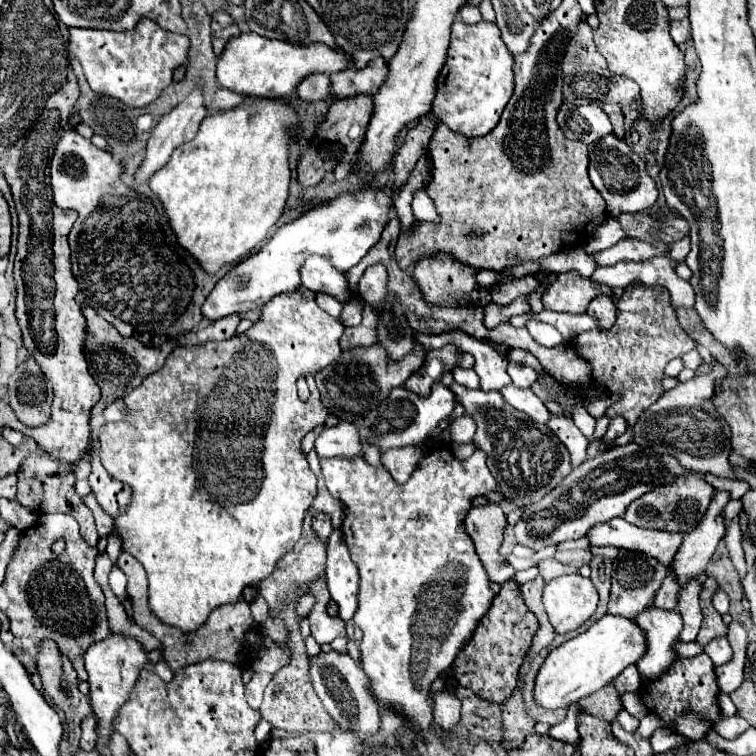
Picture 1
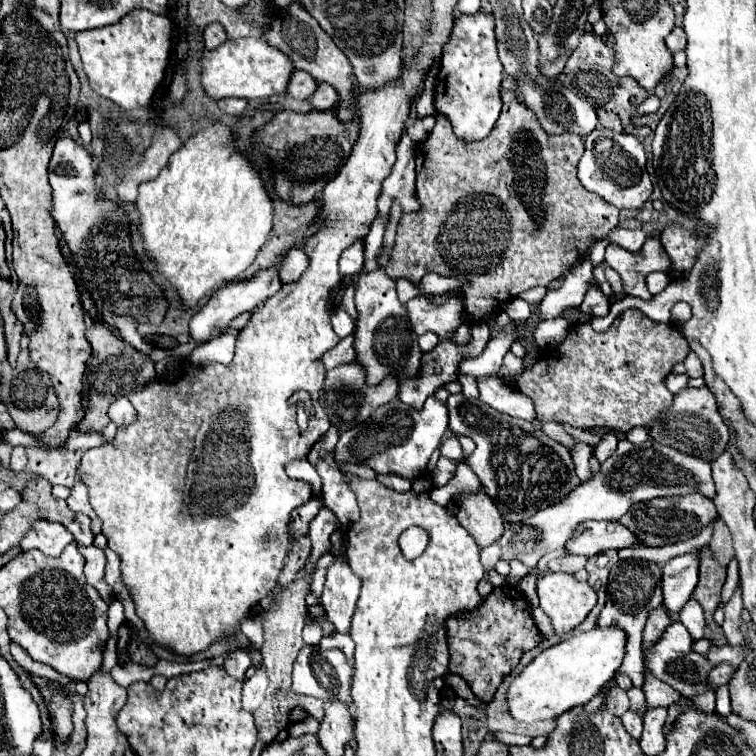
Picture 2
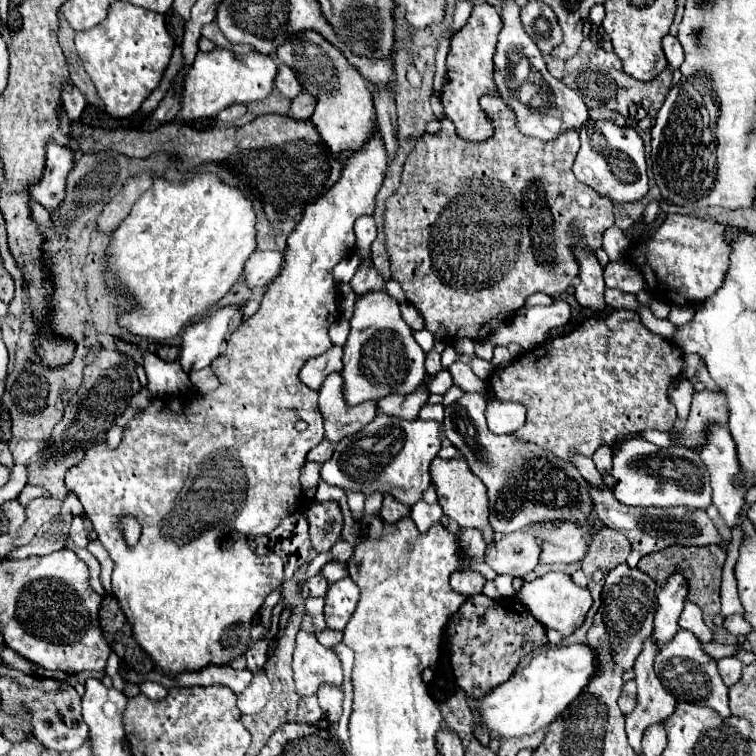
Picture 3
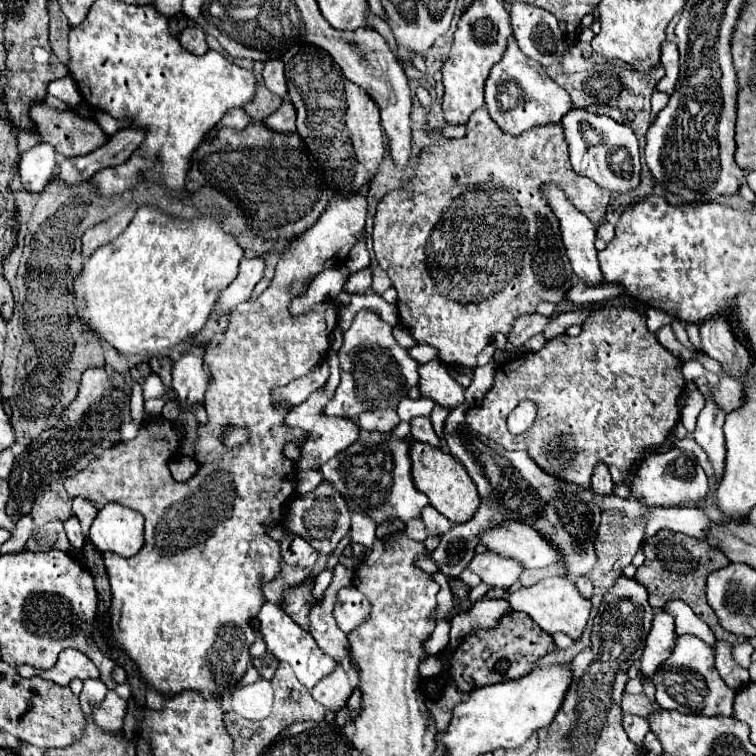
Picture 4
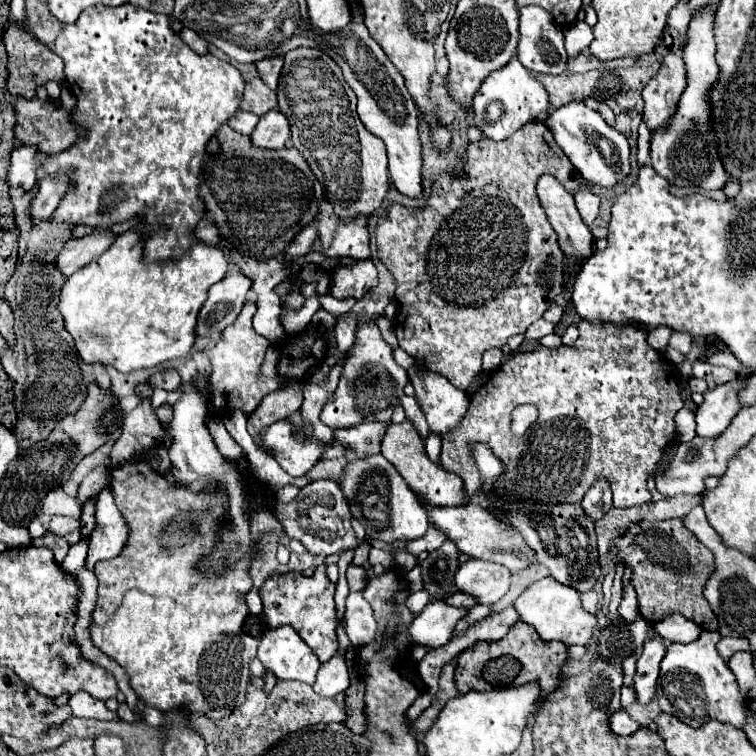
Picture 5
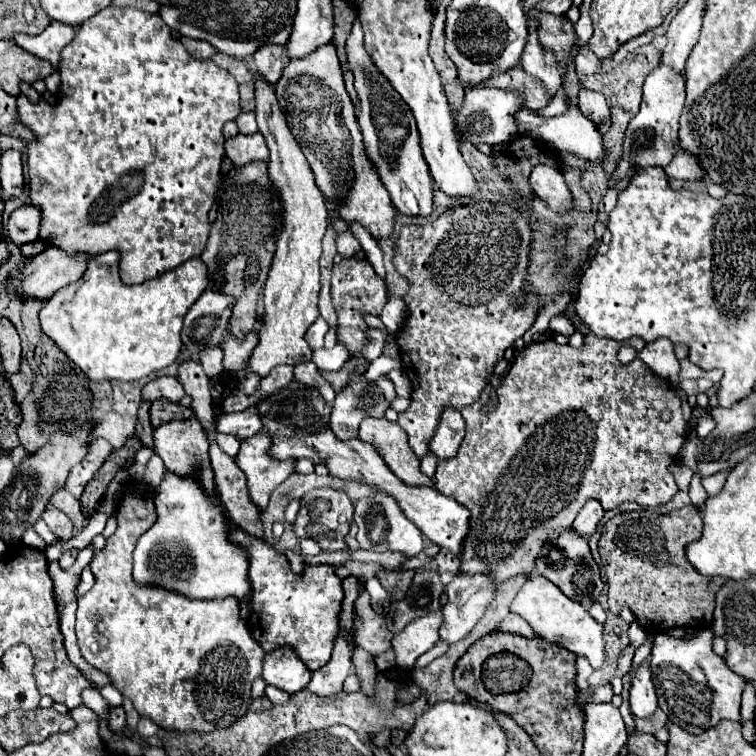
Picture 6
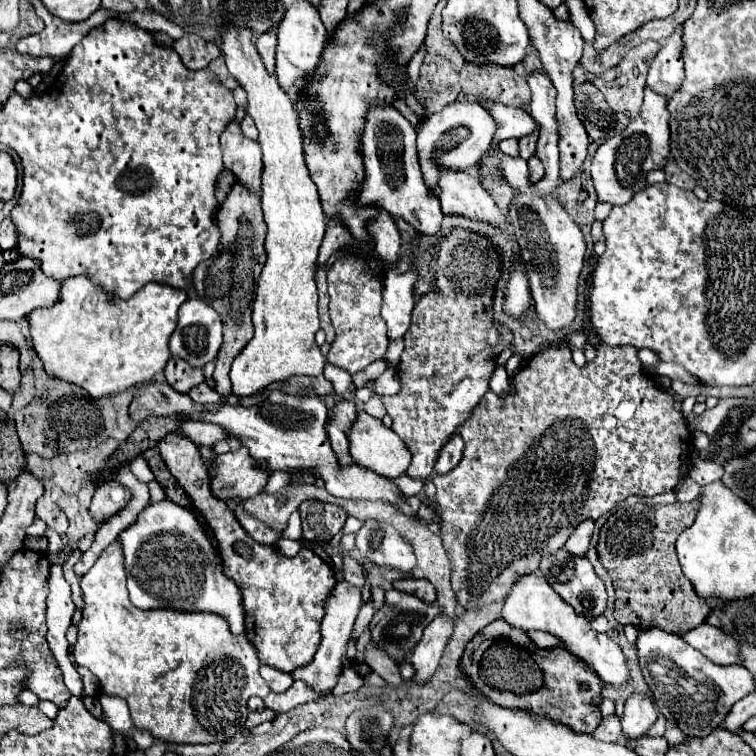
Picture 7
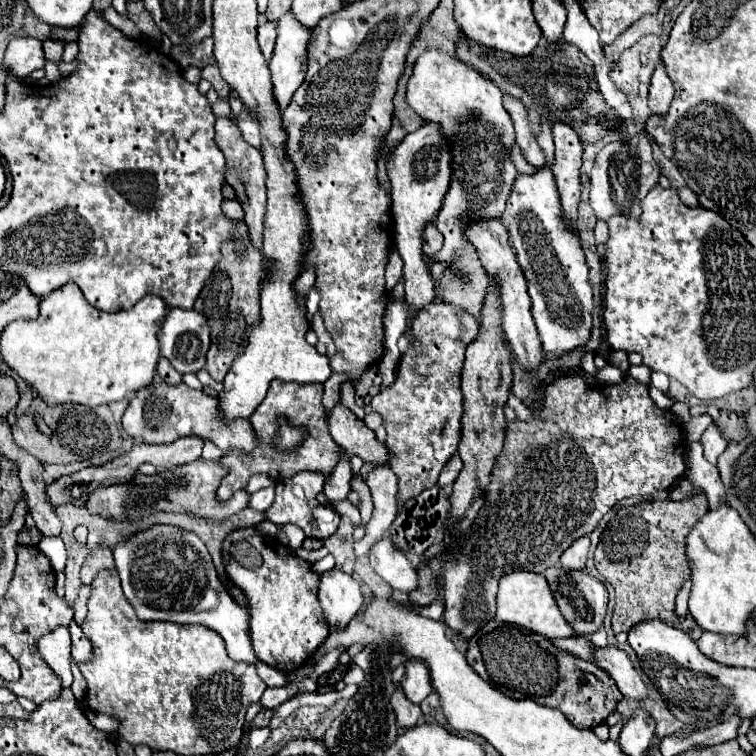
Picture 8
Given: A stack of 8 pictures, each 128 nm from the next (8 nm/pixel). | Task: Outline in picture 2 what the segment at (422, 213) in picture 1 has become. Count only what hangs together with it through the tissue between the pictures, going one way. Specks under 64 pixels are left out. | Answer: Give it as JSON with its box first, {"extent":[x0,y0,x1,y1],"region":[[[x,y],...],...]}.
{"extent":[378,134,421,214],"region":[[[402,134],[402,140],[396,148],[396,164],[392,168],[392,174],[382,184],[382,192],[378,198],[379,214],[384,214],[394,199],[399,201],[403,212],[418,212],[421,209],[414,190],[414,150],[414,142],[408,138],[408,134]]]}

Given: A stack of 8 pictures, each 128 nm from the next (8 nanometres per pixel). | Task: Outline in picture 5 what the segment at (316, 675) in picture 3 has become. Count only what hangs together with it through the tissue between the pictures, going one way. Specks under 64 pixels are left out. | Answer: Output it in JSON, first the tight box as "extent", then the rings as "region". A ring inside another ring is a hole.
{"extent":[246,588,320,684],"region":[[[252,588],[252,590],[250,590],[250,594],[246,594],[246,602],[248,602],[250,612],[262,618],[262,598],[260,598],[260,594],[258,594],[258,590],[256,590],[256,588]],[[278,626],[274,630],[266,628],[260,638],[258,658],[266,670],[276,674],[276,678],[292,678],[306,684],[316,680],[320,668],[318,656],[290,626]]]}

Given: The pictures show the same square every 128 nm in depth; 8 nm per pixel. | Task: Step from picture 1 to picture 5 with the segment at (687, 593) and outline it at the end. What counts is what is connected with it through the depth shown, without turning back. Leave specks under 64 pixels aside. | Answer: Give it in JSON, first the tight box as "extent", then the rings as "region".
{"extent":[654,614,702,642],"region":[[[670,614],[668,618],[662,618],[662,622],[654,624],[654,630],[668,642],[694,642],[702,632],[698,624],[690,622],[690,618],[684,618],[682,614]]]}

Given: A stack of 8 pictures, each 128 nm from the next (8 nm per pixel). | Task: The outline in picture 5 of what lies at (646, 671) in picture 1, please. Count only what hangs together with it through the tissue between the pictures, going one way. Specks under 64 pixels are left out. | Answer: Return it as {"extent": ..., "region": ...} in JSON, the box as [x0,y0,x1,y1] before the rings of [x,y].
{"extent":[658,630,746,728],"region":[[[704,630],[702,636],[688,644],[668,644],[668,652],[660,664],[658,676],[658,702],[666,714],[680,718],[682,722],[694,726],[704,726],[710,720],[728,722],[736,728],[746,724],[746,704],[744,696],[738,690],[736,678],[726,662],[716,650],[720,634]]]}

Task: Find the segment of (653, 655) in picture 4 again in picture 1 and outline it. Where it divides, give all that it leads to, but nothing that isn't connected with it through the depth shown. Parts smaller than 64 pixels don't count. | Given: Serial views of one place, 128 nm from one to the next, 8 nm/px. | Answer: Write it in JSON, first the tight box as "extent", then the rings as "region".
{"extent":[672,490,728,584],"region":[[[716,490],[706,514],[702,516],[702,522],[698,522],[698,526],[686,534],[672,564],[680,584],[704,574],[706,562],[712,558],[718,542],[724,538],[724,506],[728,500],[728,492]]]}

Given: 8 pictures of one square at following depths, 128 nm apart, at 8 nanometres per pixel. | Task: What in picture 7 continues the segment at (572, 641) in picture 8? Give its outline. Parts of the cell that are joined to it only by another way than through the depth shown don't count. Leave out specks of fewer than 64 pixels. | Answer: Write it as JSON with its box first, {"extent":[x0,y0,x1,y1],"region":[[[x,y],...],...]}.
{"extent":[526,630,562,648],"region":[[[530,630],[530,632],[526,632],[530,638],[532,638],[532,642],[536,644],[536,646],[540,646],[540,648],[552,648],[552,646],[562,646],[562,642],[558,640],[558,638],[554,638],[552,634],[546,634],[546,632],[542,632],[542,630]]]}

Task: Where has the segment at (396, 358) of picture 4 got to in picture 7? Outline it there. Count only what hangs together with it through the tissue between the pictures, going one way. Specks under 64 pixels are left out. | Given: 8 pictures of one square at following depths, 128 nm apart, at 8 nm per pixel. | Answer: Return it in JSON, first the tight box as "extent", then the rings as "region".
{"extent":[328,400,358,466],"region":[[[340,400],[338,404],[334,404],[332,408],[332,418],[328,422],[328,436],[332,442],[334,452],[338,454],[338,462],[342,466],[348,466],[352,462],[350,452],[348,452],[348,438],[346,438],[346,430],[350,430],[350,426],[354,424],[354,418],[358,414],[358,406],[352,400]]]}

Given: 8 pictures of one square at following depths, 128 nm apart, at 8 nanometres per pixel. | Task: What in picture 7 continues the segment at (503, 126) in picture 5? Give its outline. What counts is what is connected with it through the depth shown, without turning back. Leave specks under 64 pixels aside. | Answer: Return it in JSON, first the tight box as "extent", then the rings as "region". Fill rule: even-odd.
{"extent":[416,100,496,194],"region":[[[454,100],[444,110],[426,118],[422,122],[422,126],[418,128],[418,140],[416,140],[418,142],[418,160],[420,160],[420,168],[422,168],[426,184],[438,194],[440,170],[450,168],[450,170],[476,172],[476,164],[488,152],[488,148],[494,140],[494,132],[496,132],[496,122],[494,122],[492,114],[478,102],[470,102],[470,100]],[[460,126],[464,126],[466,134],[460,136],[460,140],[458,140],[454,130]]]}

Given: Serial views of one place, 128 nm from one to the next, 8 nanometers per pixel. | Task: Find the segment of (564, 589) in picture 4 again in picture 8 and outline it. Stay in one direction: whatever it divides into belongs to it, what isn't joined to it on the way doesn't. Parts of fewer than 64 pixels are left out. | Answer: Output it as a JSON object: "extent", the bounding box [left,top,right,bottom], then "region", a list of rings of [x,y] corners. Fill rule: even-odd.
{"extent":[496,572,648,698],"region":[[[512,572],[500,578],[500,590],[498,590],[498,610],[496,618],[500,622],[518,624],[522,628],[528,628],[536,634],[542,634],[544,638],[564,638],[564,636],[578,636],[574,630],[570,630],[570,624],[566,618],[562,618],[562,612],[558,610],[558,604],[554,602],[550,594],[550,586],[542,574],[536,572]],[[616,646],[594,648],[594,662],[616,682],[618,690],[628,698],[646,698],[648,690],[640,680],[638,672],[634,670],[628,654]]]}

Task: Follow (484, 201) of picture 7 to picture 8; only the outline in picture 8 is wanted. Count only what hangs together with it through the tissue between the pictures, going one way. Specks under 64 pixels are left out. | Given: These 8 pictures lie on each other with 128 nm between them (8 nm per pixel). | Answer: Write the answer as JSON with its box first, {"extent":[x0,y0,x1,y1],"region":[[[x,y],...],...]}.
{"extent":[464,218,542,368],"region":[[[482,218],[478,222],[470,222],[470,226],[464,226],[464,234],[478,248],[480,260],[482,260],[484,268],[488,270],[488,274],[492,278],[498,278],[498,282],[502,282],[502,292],[500,292],[502,330],[504,330],[508,342],[512,344],[512,350],[514,350],[518,362],[526,368],[536,368],[542,360],[542,346],[540,346],[538,330],[536,330],[532,314],[530,314],[530,296],[526,292],[526,278],[522,274],[522,268],[518,266],[514,248],[510,244],[508,230],[504,228],[500,218]]]}

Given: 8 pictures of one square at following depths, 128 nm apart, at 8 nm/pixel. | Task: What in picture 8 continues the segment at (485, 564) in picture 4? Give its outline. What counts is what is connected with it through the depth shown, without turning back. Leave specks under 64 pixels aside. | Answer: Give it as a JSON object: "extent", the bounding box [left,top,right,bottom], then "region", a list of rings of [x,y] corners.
{"extent":[402,662,434,704],"region":[[[406,662],[406,674],[402,678],[402,688],[406,698],[414,704],[422,702],[434,688],[430,688],[430,670],[426,670],[424,662]]]}

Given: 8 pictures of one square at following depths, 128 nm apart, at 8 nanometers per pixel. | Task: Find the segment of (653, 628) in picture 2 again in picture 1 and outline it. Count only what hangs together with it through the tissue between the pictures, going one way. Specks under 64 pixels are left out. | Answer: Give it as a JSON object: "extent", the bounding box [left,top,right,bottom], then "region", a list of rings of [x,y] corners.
{"extent":[654,572,680,608],"region":[[[670,572],[665,578],[654,598],[654,604],[658,608],[676,608],[680,584],[678,584],[675,575]]]}

